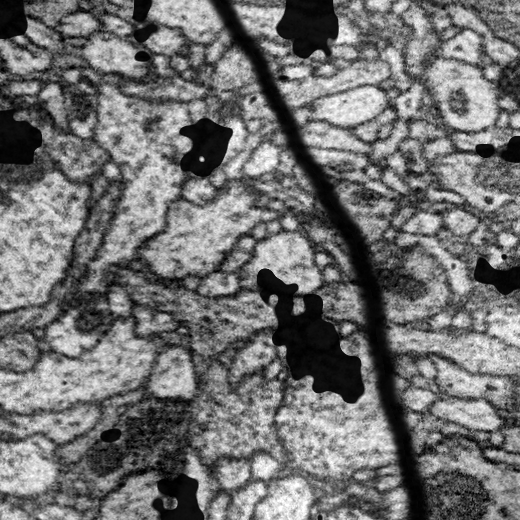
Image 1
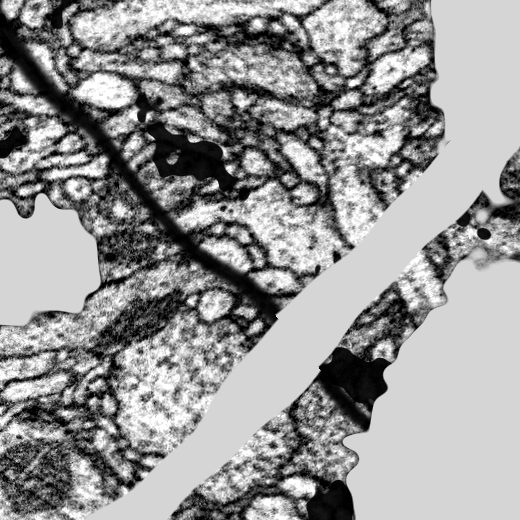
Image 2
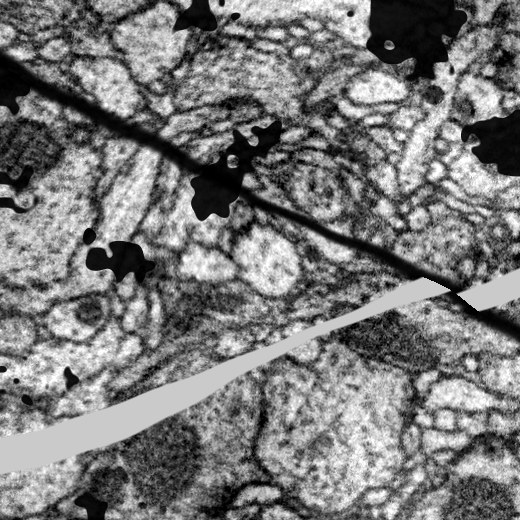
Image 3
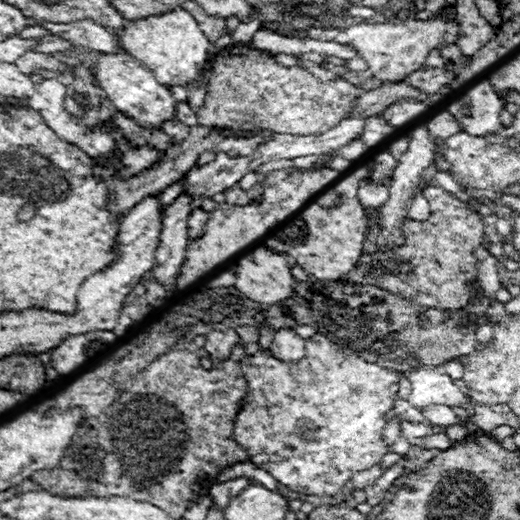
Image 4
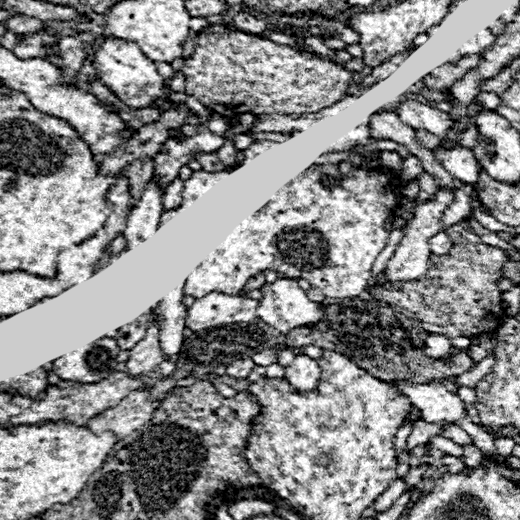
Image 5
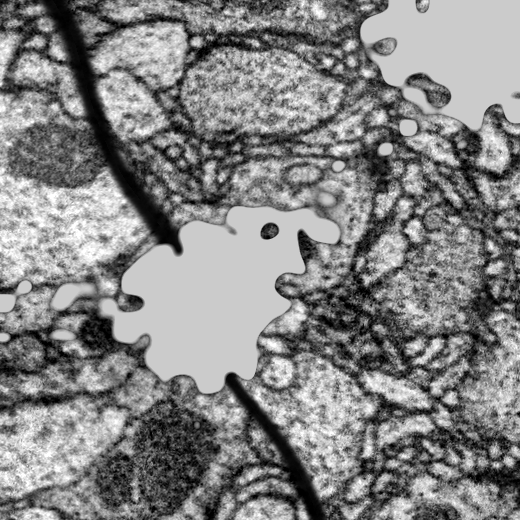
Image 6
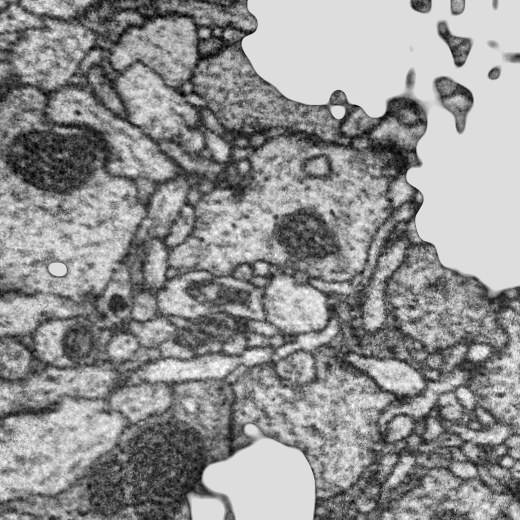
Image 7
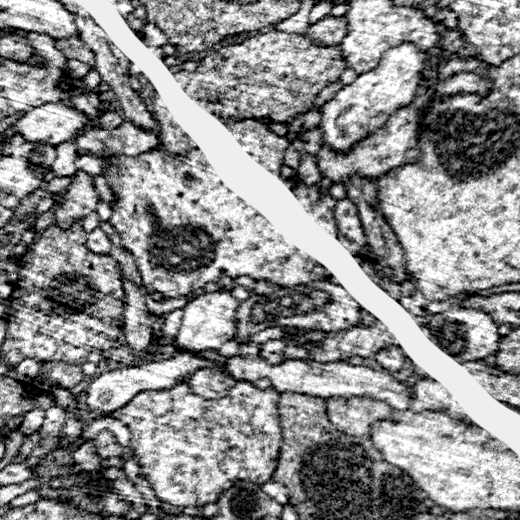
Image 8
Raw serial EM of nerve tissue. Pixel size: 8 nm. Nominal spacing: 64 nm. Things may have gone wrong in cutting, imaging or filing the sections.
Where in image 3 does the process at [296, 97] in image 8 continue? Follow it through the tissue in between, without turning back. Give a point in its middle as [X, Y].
[225, 74]

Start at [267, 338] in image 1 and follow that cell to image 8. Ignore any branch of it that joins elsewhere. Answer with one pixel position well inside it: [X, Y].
[271, 350]

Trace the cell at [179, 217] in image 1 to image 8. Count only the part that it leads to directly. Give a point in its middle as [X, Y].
[183, 223]

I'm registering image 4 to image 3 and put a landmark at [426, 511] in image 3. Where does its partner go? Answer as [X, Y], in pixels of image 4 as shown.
[412, 495]

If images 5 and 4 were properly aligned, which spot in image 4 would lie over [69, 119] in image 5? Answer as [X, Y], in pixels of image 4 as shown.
[85, 144]

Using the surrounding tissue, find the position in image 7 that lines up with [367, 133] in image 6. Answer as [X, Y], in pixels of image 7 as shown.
[377, 128]

